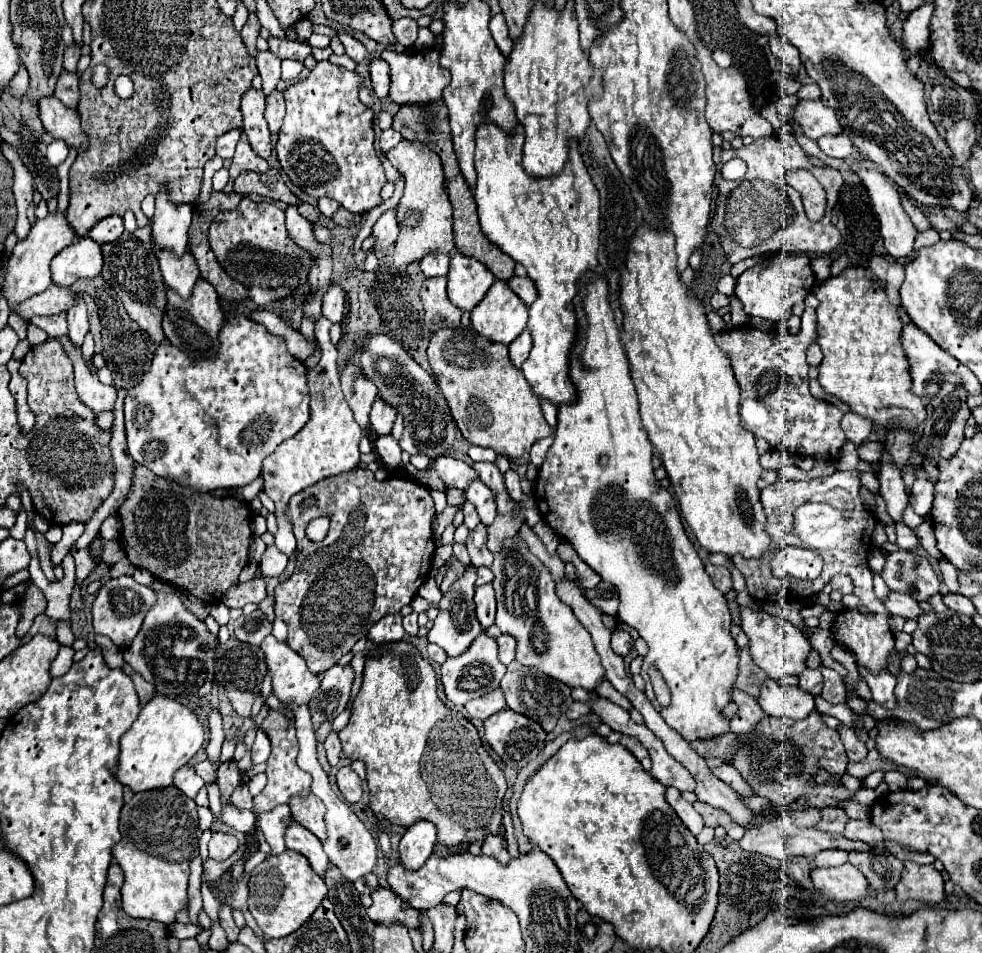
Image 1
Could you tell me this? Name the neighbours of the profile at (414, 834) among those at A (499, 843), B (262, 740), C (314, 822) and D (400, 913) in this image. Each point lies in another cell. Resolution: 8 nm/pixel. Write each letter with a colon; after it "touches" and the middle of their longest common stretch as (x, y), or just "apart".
A: apart
B: apart
C: apart
D: apart

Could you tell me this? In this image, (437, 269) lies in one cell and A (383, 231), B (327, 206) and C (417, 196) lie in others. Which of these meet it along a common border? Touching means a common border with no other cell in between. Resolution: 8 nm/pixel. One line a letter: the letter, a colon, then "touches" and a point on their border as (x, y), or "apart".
A: apart
B: apart
C: touches (433, 252)

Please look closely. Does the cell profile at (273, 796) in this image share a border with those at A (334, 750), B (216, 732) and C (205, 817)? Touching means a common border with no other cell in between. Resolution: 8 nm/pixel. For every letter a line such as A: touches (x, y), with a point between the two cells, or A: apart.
A: apart
B: apart
C: apart

